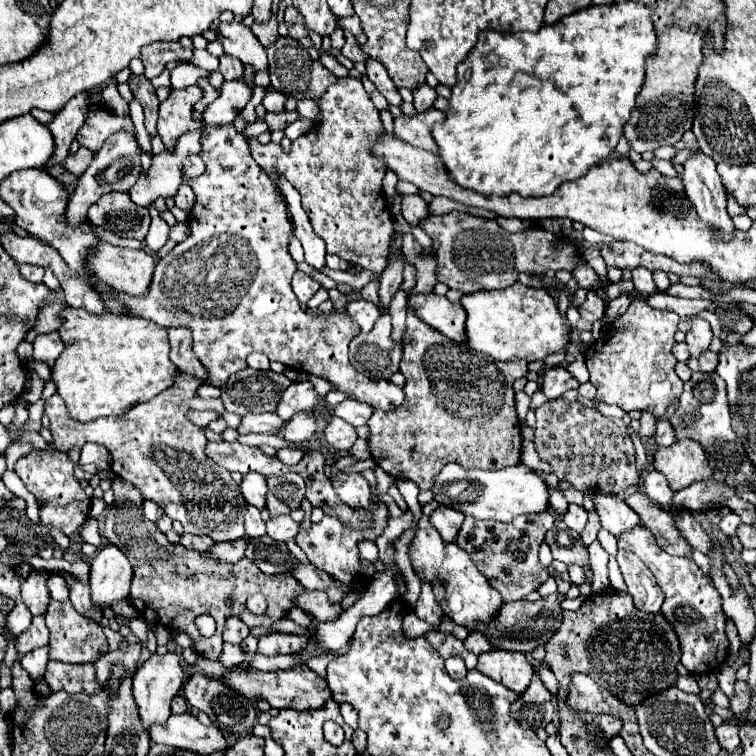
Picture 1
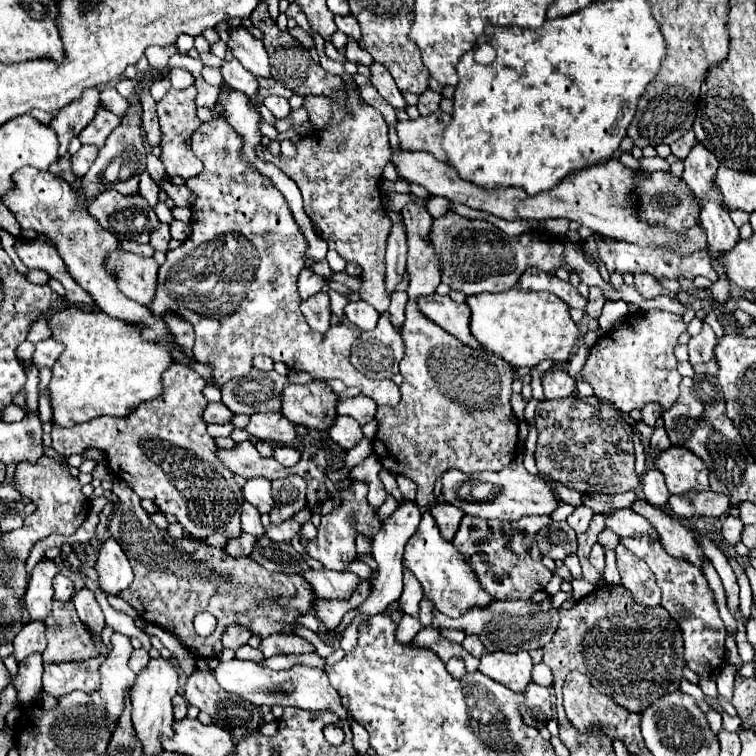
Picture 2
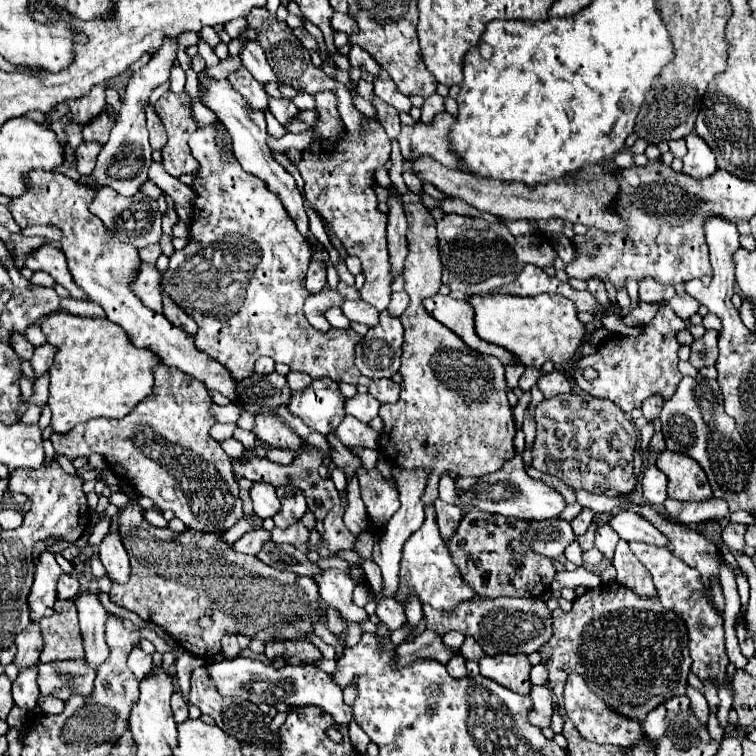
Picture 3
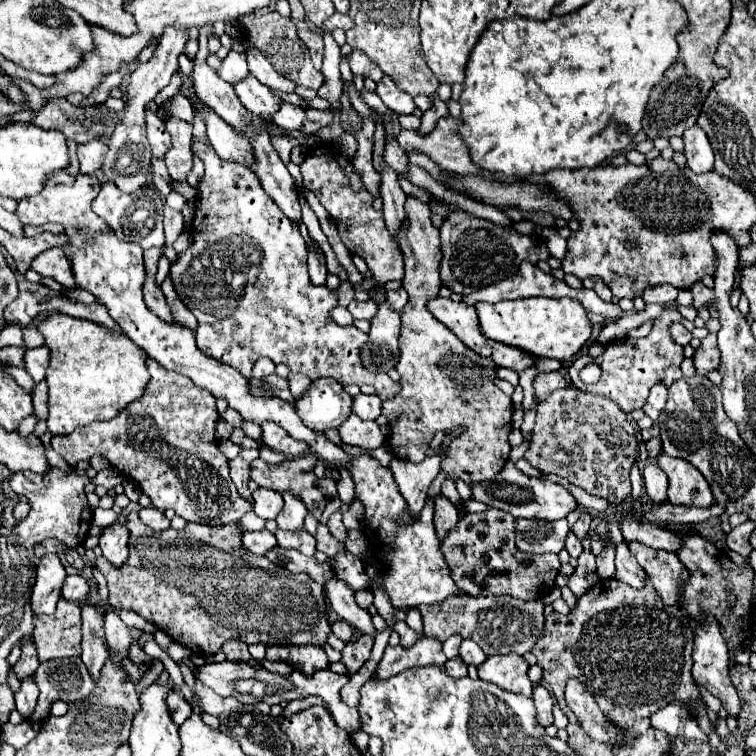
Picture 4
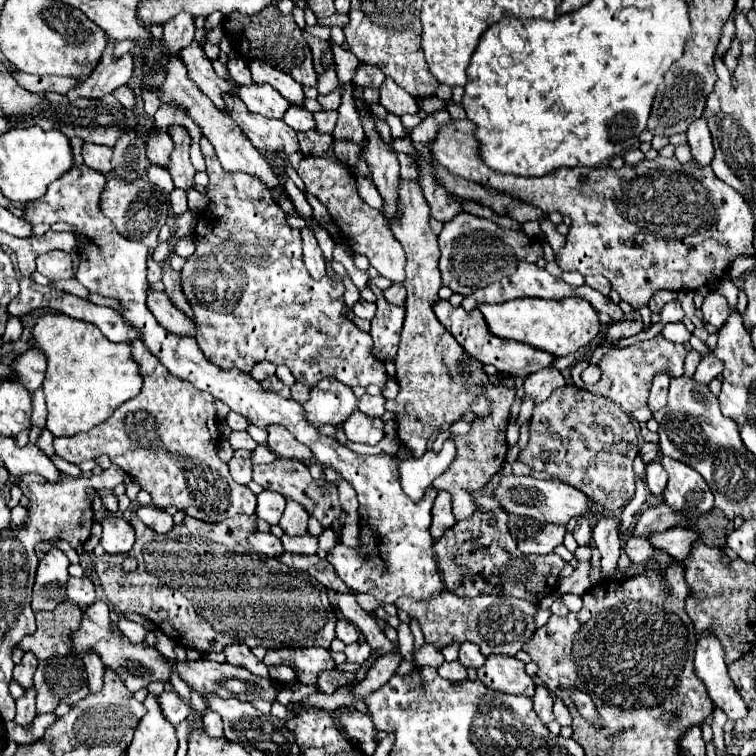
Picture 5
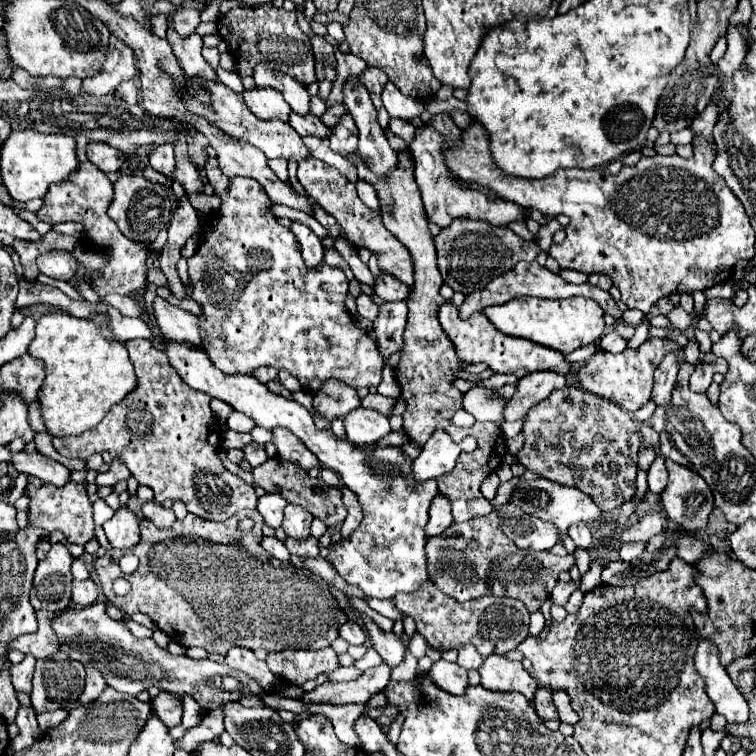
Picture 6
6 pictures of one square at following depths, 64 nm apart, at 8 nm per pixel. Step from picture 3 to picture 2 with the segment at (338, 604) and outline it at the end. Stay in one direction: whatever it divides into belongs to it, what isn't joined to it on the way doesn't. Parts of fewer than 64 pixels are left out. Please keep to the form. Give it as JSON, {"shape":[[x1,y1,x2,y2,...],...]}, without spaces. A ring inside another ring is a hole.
{"shape":[[308,570,302,576,314,588,314,594,324,600,348,600,360,578,352,572,336,572,336,570]]}

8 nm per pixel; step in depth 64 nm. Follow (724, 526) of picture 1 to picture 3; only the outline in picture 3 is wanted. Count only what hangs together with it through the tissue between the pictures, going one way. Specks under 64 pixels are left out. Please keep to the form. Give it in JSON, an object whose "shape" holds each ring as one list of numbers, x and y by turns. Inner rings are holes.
{"shape":[[728,524,722,530,722,540,732,552,744,552,744,546,746,546,744,544,744,532,746,532,744,524]]}

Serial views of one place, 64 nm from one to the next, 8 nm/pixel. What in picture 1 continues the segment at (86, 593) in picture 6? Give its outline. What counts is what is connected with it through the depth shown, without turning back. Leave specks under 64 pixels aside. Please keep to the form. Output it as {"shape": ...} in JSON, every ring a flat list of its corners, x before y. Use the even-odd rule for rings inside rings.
{"shape":[[52,574,52,578,48,580,48,590,50,590,50,596,54,600,68,600,68,584,66,580,60,576,60,574]]}

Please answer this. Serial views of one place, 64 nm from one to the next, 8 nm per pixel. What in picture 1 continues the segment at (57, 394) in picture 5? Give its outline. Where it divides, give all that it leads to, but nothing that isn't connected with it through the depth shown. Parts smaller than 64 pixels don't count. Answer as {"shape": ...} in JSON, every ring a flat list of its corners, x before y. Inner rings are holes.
{"shape":[[64,308,60,312,60,320,62,326,58,328,58,334,66,348,52,366,52,380,56,384,56,394,66,402,68,414,74,420,90,422,100,416,120,416,132,406,148,402,172,386,176,366,170,360,166,328,160,328,154,322,136,316,116,316,108,312,104,316,96,316,84,312,82,308]]}

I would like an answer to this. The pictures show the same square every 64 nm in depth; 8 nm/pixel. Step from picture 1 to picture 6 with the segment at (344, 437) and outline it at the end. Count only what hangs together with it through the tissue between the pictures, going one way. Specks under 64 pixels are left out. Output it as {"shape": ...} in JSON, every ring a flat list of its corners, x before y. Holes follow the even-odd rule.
{"shape":[[356,408,344,418,346,436,356,444,374,444,386,434,392,432,388,416,380,416,380,412,372,412,370,408]]}

